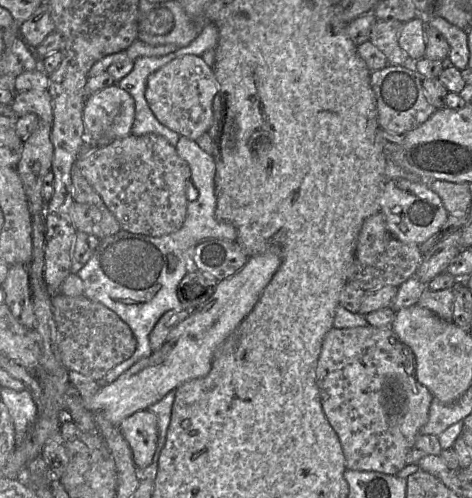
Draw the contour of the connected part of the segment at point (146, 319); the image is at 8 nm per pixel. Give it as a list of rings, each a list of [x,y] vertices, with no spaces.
[[[180,136],[175,149],[189,166],[191,180],[187,214],[181,228],[164,236],[135,234],[121,229],[114,235],[102,238],[92,256],[77,272],[84,283],[84,295],[116,313],[130,327],[137,343],[133,355],[112,368],[101,384],[111,384],[134,363],[151,355],[153,350],[149,336],[159,318],[169,310],[184,309],[177,295],[177,287],[188,271],[193,269],[191,254],[196,244],[208,238],[237,239],[236,228],[215,215],[216,164],[213,156],[184,136]]]

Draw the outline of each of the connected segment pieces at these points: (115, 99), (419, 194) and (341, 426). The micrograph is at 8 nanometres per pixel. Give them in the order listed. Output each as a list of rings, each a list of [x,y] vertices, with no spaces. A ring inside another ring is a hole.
[[[114,84],[85,99],[83,121],[86,136],[98,147],[132,134],[135,101]]]
[[[404,178],[386,180],[380,197],[380,212],[392,236],[418,246],[434,237],[449,216],[440,197],[427,184]]]
[[[332,327],[322,344],[316,381],[325,416],[340,440],[346,469],[396,475],[407,465],[406,456],[428,420],[434,396],[416,379],[414,353],[391,327]]]

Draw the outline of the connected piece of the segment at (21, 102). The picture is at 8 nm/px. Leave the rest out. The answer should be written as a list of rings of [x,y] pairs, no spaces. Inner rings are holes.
[[[30,90],[26,92],[15,93],[14,99],[9,105],[9,111],[15,117],[32,113],[43,122],[49,124],[52,124],[53,122],[53,109],[48,90]]]

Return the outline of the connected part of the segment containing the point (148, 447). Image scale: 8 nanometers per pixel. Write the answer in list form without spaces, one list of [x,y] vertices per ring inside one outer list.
[[[147,409],[137,411],[124,419],[118,428],[132,451],[138,480],[153,480],[153,473],[144,472],[144,468],[152,463],[157,449],[157,416]]]

